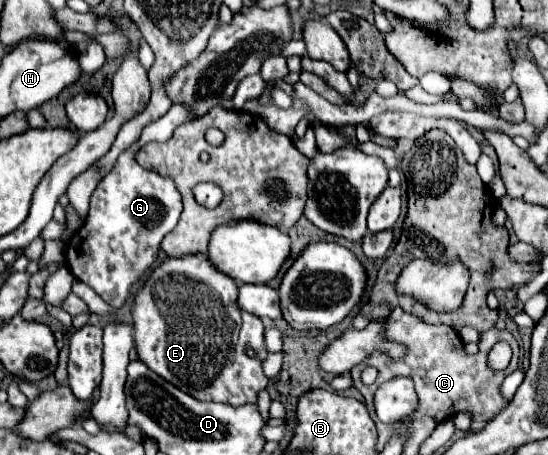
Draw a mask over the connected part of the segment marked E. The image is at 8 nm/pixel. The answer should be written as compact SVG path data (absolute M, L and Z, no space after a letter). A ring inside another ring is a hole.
M185 254L185 256L167 256L157 268L153 268L149 280L137 290L135 298L133 298L133 304L131 304L131 316L133 316L133 332L135 332L135 348L137 348L137 354L139 354L139 360L145 362L153 372L157 372L161 378L165 378L167 382L171 382L173 386L177 386L179 390L191 394L193 398L197 400L203 400L203 402L225 402L225 404L231 404L231 406L241 406L241 404L255 404L257 402L257 394L259 390L263 390L269 382L269 378L265 376L263 372L263 362L267 358L267 348L265 348L265 340L263 340L263 332L265 332L265 326L261 322L261 318L257 316L251 316L247 314L245 310L239 308L237 304L237 284L235 280L231 280L227 274L223 274L221 270L217 270L209 256L207 254ZM251 346L253 350L257 350L257 358L249 358L245 356L245 348Z

